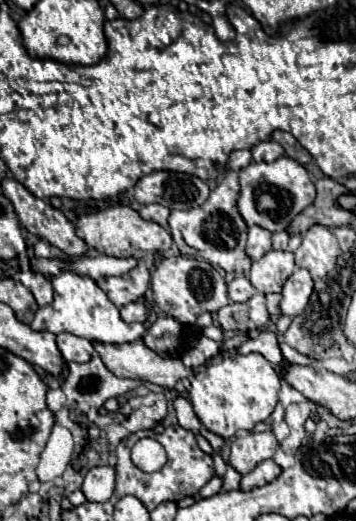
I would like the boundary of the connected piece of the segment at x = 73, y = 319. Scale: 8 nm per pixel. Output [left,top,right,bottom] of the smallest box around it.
[30,269,146,345]

